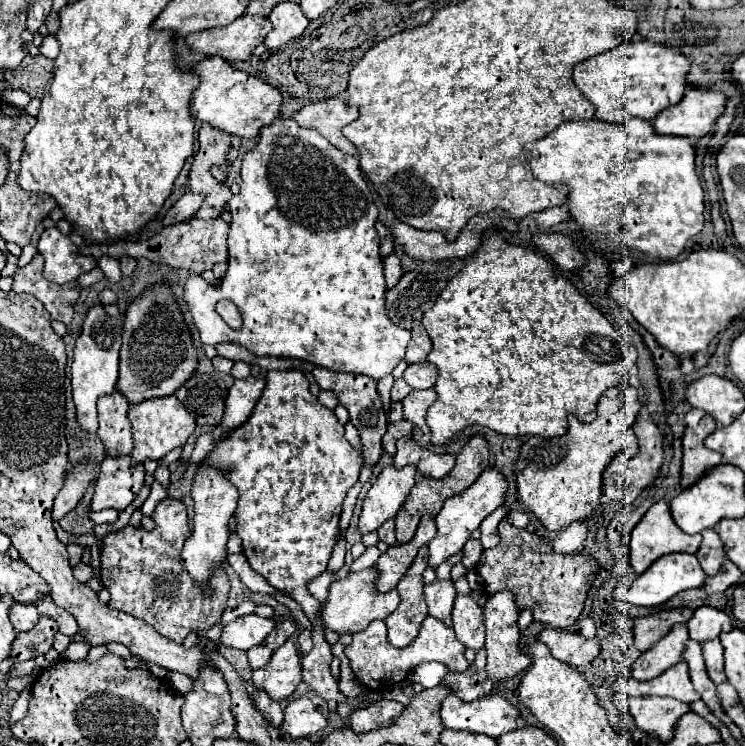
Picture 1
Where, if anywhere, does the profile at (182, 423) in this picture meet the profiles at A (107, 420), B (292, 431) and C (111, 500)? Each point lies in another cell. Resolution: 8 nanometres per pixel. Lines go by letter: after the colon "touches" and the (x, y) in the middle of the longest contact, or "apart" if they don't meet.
A: touches (131, 429)
B: apart
C: touches (134, 462)

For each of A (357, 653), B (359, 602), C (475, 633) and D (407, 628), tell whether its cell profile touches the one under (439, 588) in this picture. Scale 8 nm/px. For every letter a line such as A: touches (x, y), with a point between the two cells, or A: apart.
A: touches (440, 620)
B: apart
C: touches (451, 611)
D: touches (425, 600)

